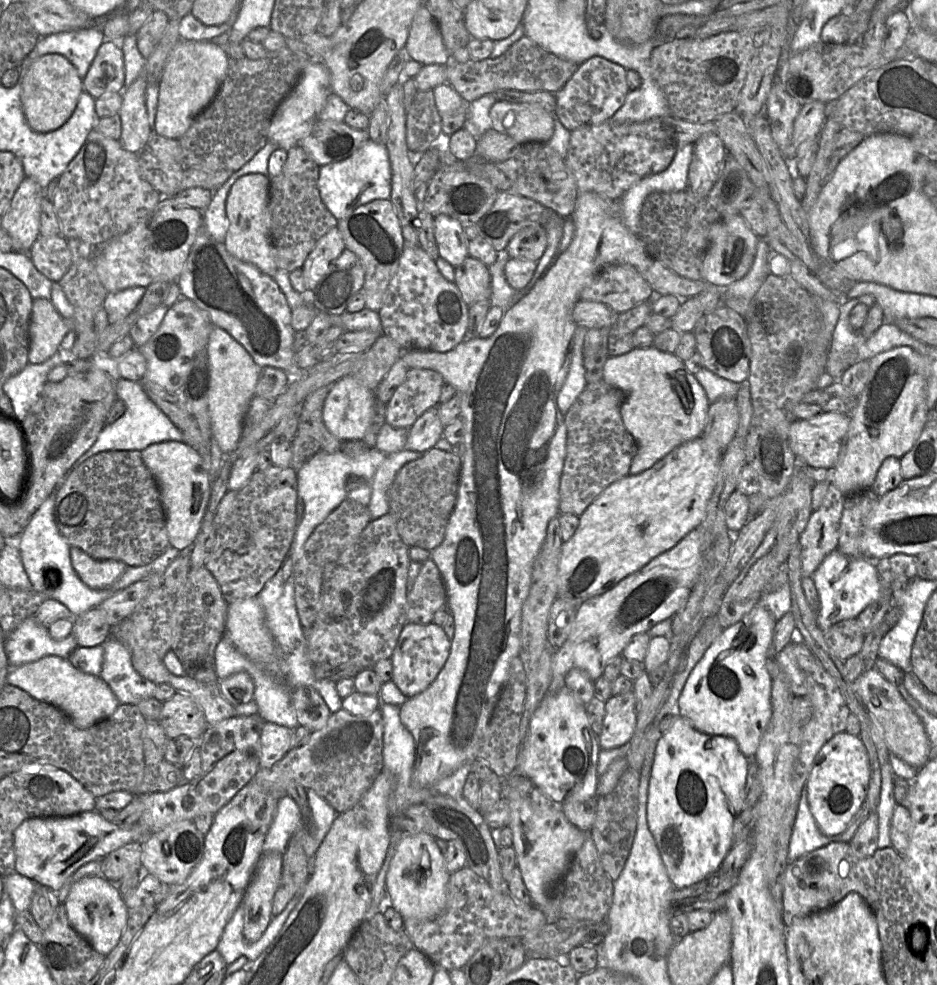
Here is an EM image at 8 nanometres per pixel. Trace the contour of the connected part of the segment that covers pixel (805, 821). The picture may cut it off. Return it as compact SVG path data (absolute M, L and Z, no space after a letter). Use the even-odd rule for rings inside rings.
M802 789L789 839L787 863L832 841L840 841L840 834L827 837L818 828L808 806L807 791Z

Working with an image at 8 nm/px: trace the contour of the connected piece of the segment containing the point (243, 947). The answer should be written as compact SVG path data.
M297 894L282 913L273 917L264 934L256 942L248 942L243 935L245 914L243 900L226 925L216 948L226 964L230 965L242 956L245 956L250 963L254 962L278 935L291 911L299 902L301 894Z

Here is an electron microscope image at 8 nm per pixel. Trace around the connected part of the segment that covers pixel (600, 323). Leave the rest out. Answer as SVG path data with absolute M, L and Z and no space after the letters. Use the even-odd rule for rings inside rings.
M579 300L573 308L573 319L578 326L587 329L613 327L618 319L617 313L600 302Z

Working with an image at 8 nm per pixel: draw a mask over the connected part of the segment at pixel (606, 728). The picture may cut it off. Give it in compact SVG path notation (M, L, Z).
M633 691L612 696L605 703L605 716L598 736L600 749L610 750L627 746L637 721Z

